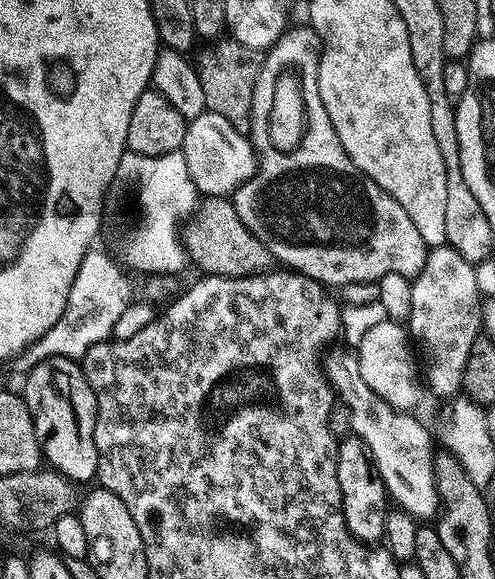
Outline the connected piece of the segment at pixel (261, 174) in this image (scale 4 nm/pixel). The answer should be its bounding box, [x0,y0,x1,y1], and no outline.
[230,25,429,289]

